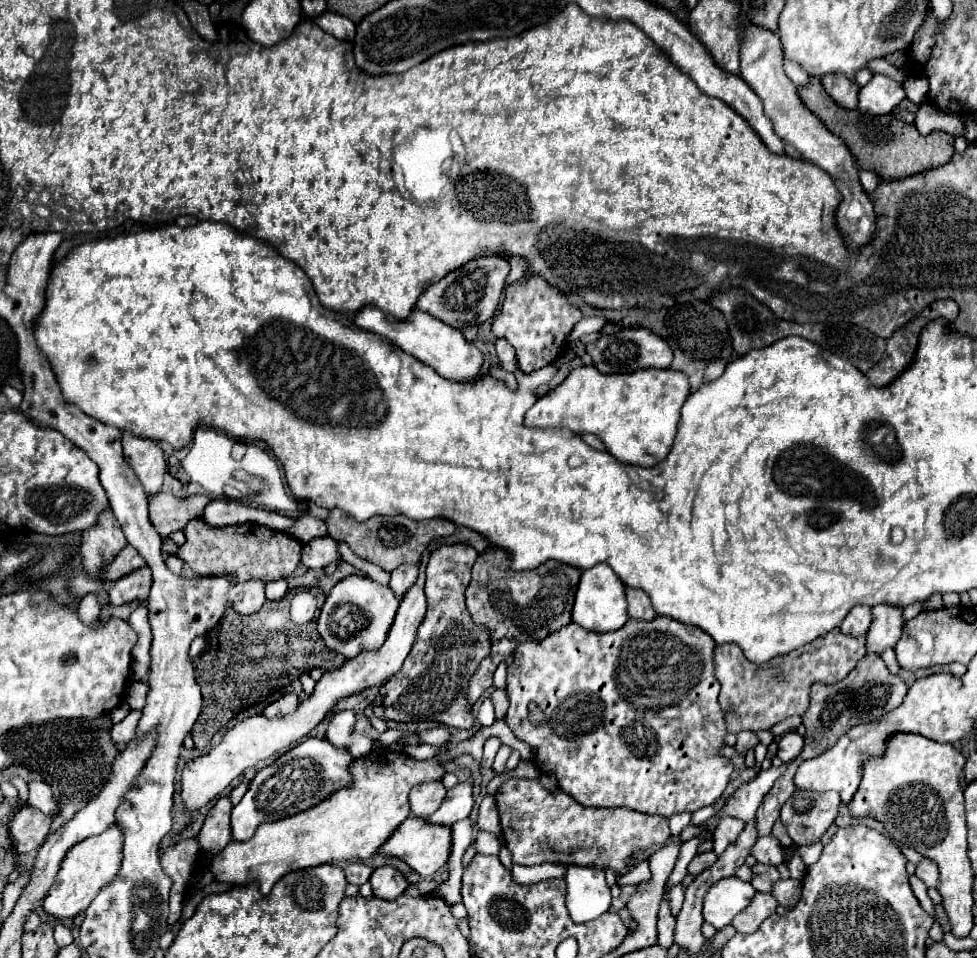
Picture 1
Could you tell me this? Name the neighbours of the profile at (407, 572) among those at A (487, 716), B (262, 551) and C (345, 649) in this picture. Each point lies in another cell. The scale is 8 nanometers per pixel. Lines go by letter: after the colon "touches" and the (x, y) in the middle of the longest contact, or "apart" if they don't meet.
A: apart
B: apart
C: touches (394, 592)

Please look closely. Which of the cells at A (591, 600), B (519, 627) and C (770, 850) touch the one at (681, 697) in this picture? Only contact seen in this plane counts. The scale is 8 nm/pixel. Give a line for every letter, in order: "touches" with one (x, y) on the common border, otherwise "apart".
A: touches (597, 631)
B: touches (541, 639)
C: apart

